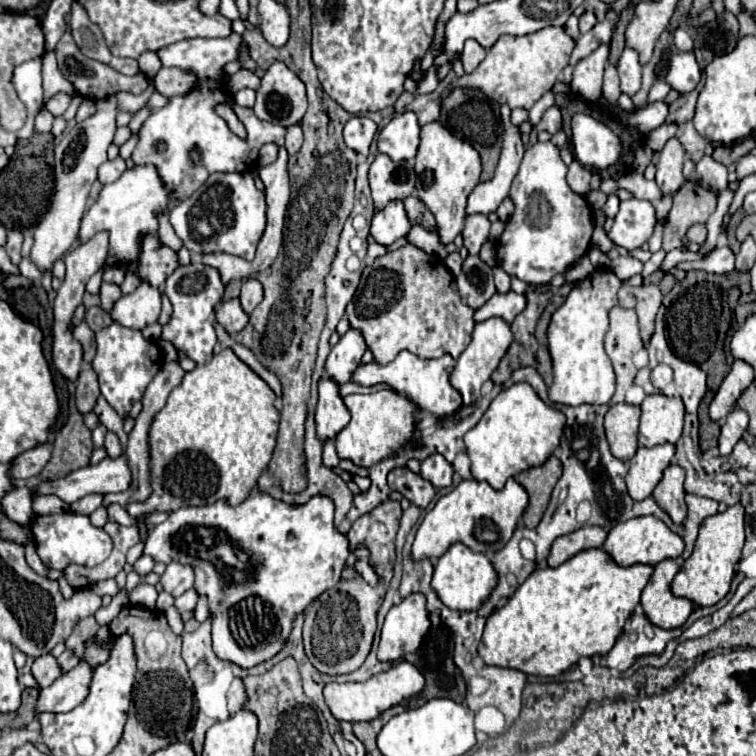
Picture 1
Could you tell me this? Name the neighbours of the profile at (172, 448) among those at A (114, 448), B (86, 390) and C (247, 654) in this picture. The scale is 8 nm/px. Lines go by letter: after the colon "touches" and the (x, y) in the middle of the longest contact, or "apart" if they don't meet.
A: apart
B: apart
C: touches (214, 502)

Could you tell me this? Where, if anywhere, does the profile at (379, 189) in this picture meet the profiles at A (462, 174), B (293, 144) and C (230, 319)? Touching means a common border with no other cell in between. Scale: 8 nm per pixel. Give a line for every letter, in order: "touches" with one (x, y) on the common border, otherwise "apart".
A: touches (416, 176)
B: apart
C: apart

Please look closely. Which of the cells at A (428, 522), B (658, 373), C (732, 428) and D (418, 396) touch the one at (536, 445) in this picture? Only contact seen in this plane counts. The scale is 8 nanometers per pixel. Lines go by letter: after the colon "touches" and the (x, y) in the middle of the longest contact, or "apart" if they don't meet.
A: touches (492, 486)
B: apart
C: apart
D: apart

